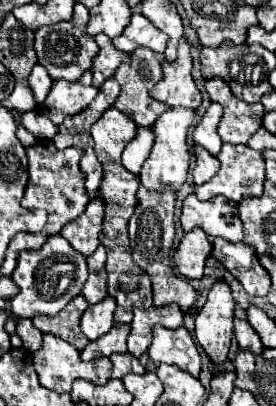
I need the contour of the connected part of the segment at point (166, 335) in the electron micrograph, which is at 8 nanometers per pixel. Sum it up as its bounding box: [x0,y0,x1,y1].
[148,327,200,377]

